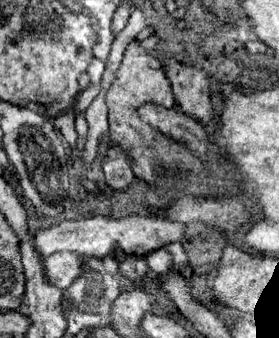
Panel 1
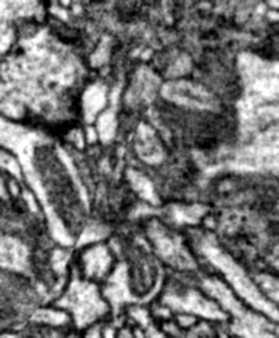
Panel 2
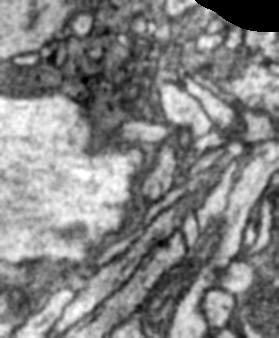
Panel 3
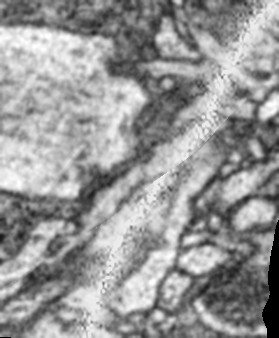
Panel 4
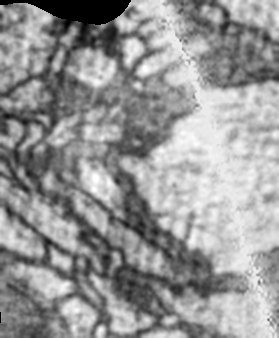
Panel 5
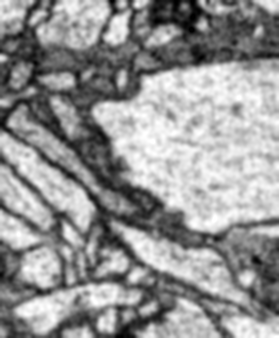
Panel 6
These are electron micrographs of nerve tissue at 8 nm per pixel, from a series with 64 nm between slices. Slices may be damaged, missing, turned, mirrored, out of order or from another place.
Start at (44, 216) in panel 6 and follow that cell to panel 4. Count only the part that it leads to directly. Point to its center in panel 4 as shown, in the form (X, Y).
(260, 213)

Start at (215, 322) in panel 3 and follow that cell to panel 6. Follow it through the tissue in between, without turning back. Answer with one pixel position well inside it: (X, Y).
(43, 269)

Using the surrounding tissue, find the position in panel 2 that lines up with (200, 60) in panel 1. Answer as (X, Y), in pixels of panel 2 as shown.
(221, 36)

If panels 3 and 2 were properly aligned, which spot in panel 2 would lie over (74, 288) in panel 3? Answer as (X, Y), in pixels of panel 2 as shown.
(229, 245)

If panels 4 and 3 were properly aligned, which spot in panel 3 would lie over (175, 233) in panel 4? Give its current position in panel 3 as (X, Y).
(222, 253)

